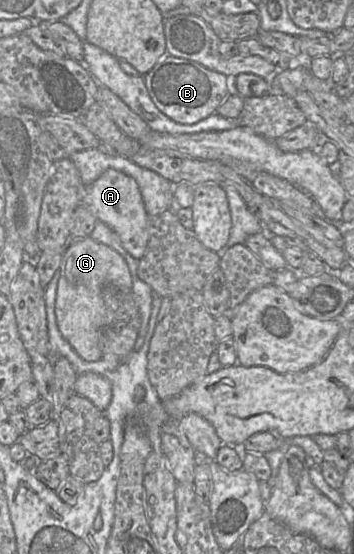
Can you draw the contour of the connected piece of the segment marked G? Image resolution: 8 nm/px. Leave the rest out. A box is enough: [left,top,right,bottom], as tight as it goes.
[55,236,132,361]

